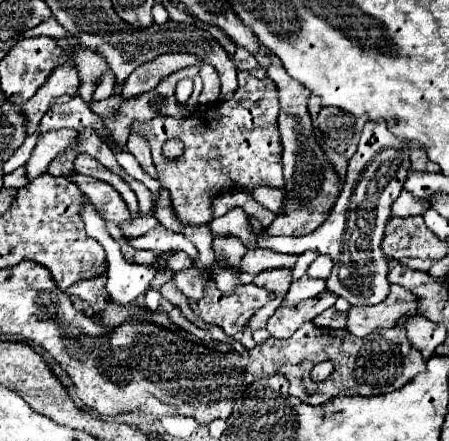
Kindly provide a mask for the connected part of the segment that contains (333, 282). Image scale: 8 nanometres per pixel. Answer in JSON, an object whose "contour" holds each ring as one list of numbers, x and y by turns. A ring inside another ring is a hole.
{"contour":[[375,120,367,122,365,128,363,128,363,134,361,134,357,152,349,160,349,168,347,168,347,174,345,174,345,182,343,182,341,194,339,194,339,198,337,198,327,222,319,230,315,230,313,234,307,234,307,236,301,236,301,238,295,238,295,236,279,238,279,236,261,234,257,238,257,246,269,248,269,250,275,250,275,252,283,252,283,254,297,254,299,248,313,248,319,254,327,254,335,264,331,276,325,280,329,292,345,298,351,306,373,306,373,304,383,302,383,298,387,298,387,294,389,294,389,286,391,284,387,280,389,260,381,250,381,242,383,242,385,226,387,226,387,222,391,218,391,206,397,200,397,196,401,194,401,190,403,190,403,182,407,180,409,166,411,166,411,162,409,162,409,146,407,146,407,142,401,140,401,138,395,138,389,132,389,128,387,128,387,124,383,120,381,122,375,122]]}

